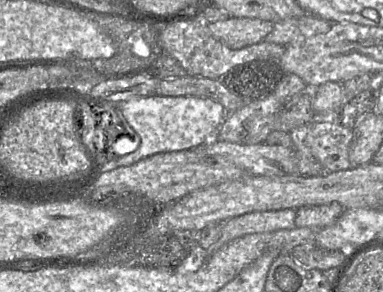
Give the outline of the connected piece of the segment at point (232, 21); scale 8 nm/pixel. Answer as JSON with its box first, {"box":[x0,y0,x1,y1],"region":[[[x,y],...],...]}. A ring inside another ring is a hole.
{"box":[207,17,274,49],"region":[[[229,17],[207,25],[216,39],[231,49],[241,49],[262,42],[272,31],[274,23],[255,18]]]}

